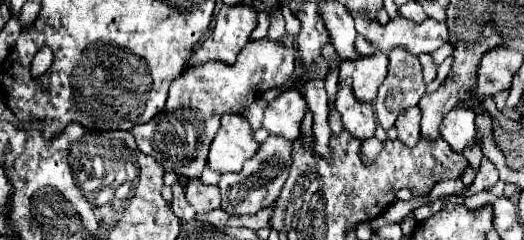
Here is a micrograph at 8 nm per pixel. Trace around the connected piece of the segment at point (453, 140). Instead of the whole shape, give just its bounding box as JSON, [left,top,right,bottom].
[441,108,477,152]

